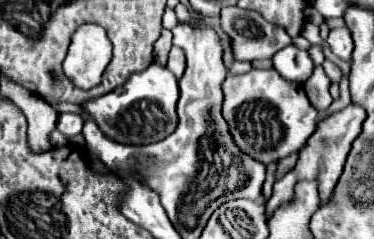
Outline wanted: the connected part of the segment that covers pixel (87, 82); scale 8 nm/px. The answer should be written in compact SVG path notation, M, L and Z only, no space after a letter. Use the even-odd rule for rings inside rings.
M83 24L71 38L67 58L63 62L65 76L79 88L101 84L101 74L109 64L111 42L97 24Z

